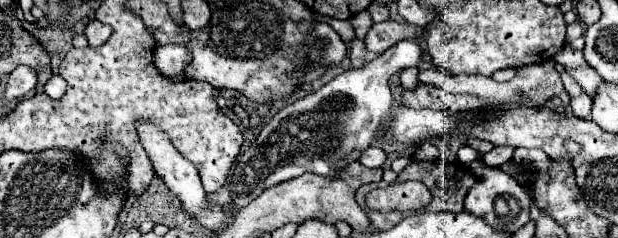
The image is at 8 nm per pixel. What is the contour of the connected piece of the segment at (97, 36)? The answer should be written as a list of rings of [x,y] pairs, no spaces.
[[[91,20],[87,24],[87,28],[85,28],[85,36],[89,40],[89,46],[101,46],[101,44],[105,44],[109,40],[111,32],[113,32],[113,28],[109,24],[99,22],[99,20]]]

